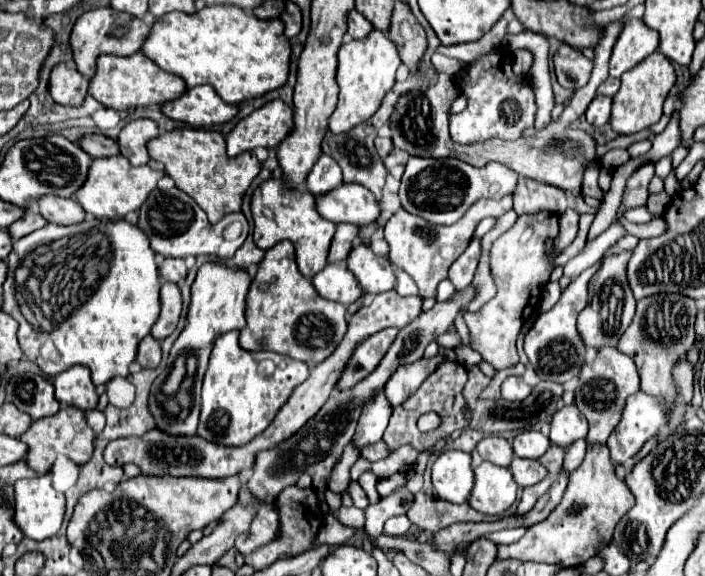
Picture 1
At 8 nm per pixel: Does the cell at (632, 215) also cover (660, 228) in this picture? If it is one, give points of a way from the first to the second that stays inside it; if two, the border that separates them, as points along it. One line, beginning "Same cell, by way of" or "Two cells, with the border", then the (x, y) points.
Two cells, with the border (624, 217), (629, 222), (632, 223), (647, 223), (651, 220), (654, 220), (657, 216)

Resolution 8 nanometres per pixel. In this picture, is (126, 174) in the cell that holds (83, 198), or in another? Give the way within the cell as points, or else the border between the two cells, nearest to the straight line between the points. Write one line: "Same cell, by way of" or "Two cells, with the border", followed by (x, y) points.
Same cell, by way of (105, 181)

